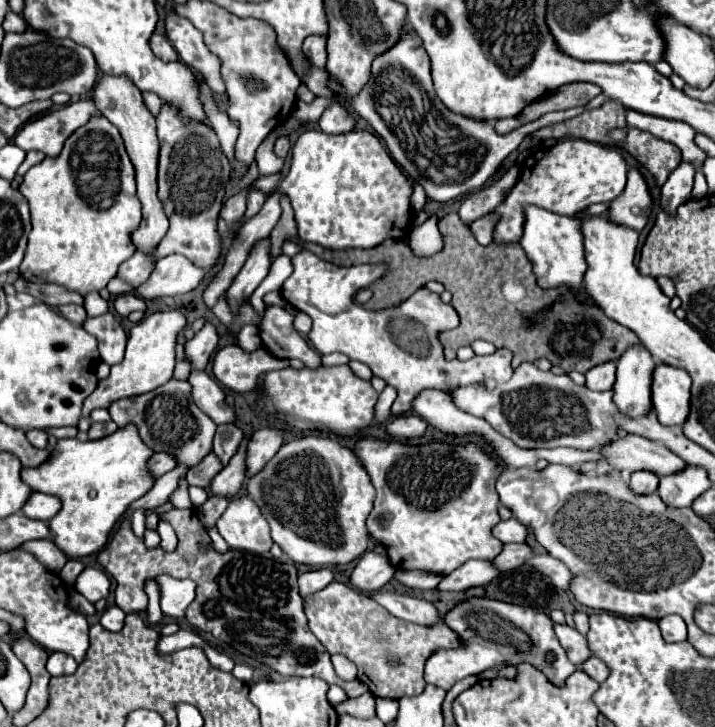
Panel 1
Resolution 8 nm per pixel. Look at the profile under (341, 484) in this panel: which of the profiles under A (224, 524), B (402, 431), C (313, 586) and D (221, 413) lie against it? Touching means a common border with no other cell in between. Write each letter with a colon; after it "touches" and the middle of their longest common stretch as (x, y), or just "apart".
A: touches (263, 516)
B: apart
C: touches (322, 567)
D: apart

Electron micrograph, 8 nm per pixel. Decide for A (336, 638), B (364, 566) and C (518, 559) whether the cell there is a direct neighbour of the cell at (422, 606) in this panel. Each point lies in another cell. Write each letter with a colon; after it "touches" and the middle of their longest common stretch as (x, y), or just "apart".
A: touches (401, 618)
B: touches (377, 590)
C: apart

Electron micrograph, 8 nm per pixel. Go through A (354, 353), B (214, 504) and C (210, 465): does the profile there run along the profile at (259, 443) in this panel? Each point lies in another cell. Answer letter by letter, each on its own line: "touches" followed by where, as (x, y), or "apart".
A: apart
B: apart
C: apart

